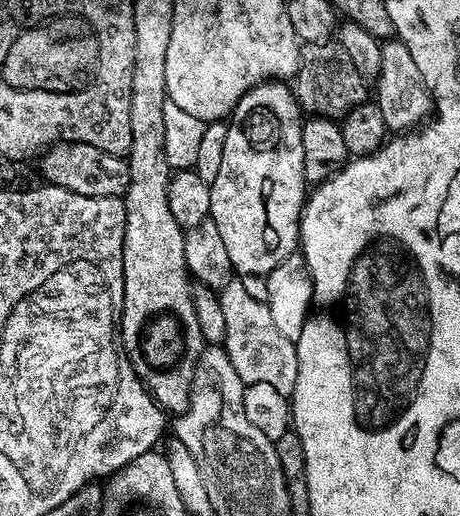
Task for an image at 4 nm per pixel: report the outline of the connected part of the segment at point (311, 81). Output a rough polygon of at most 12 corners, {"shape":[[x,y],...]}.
{"shape":[[303,44],[292,81],[310,117],[341,119],[368,101],[349,48]]}

